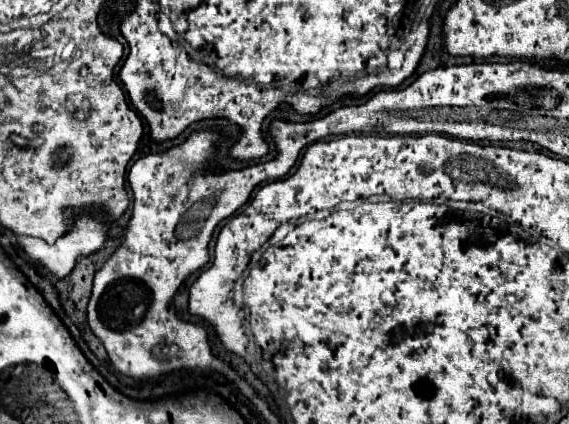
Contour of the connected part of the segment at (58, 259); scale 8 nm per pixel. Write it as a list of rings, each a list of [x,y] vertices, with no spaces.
[[[82,220],[70,236],[58,238],[54,244],[48,244],[38,238],[20,236],[20,244],[26,250],[26,254],[42,266],[42,270],[64,278],[72,268],[76,266],[78,258],[88,256],[102,248],[106,238],[106,224],[98,220]]]

